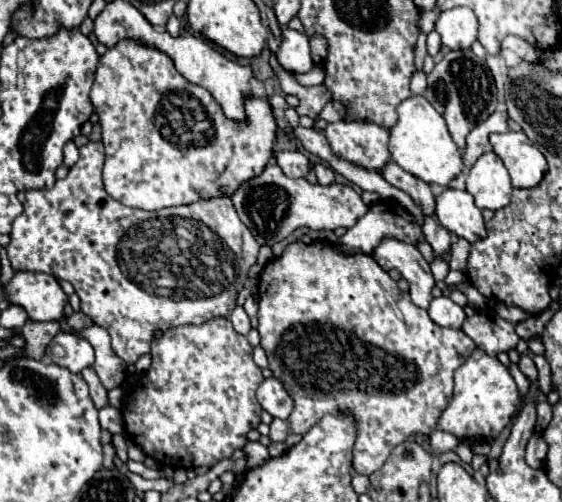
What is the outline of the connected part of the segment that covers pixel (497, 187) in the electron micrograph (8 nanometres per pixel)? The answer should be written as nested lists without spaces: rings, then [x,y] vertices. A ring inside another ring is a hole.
[[[494,152],[482,154],[468,172],[466,190],[474,196],[478,208],[500,210],[508,206],[512,182],[504,162]]]

